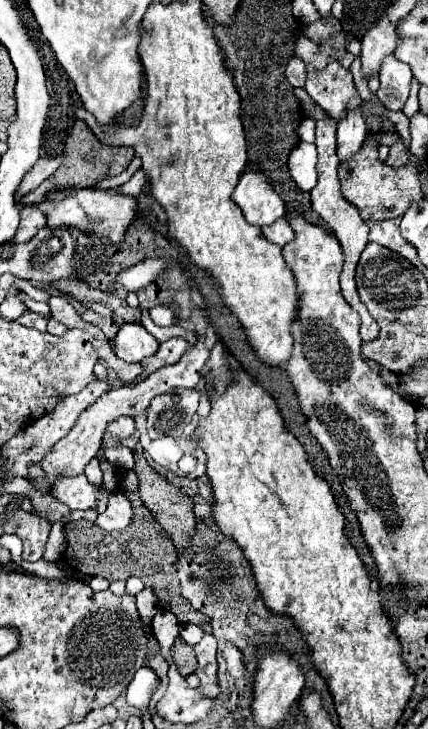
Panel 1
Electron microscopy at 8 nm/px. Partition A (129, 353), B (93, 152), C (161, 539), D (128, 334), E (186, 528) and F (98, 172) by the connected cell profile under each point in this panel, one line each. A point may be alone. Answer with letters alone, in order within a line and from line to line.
A D
B F
C
E

